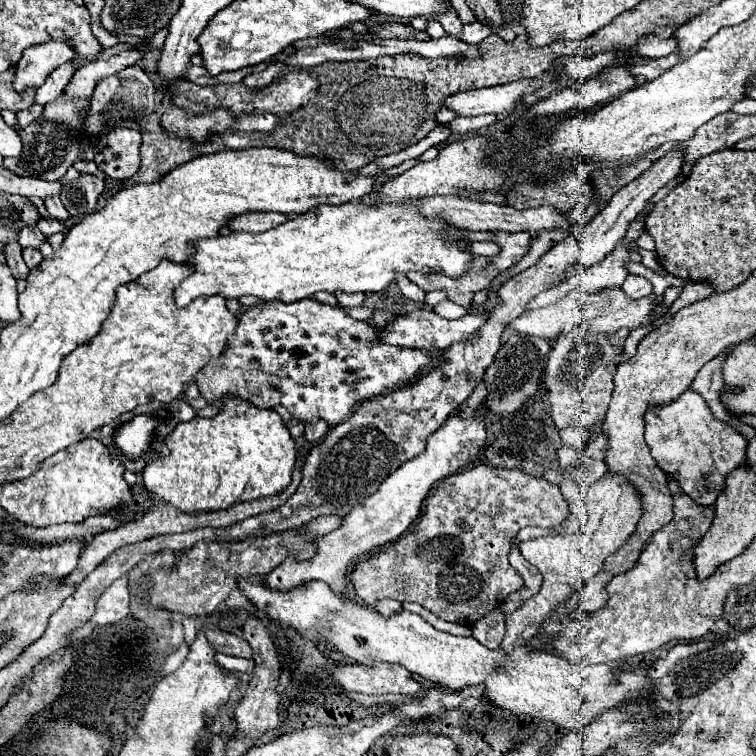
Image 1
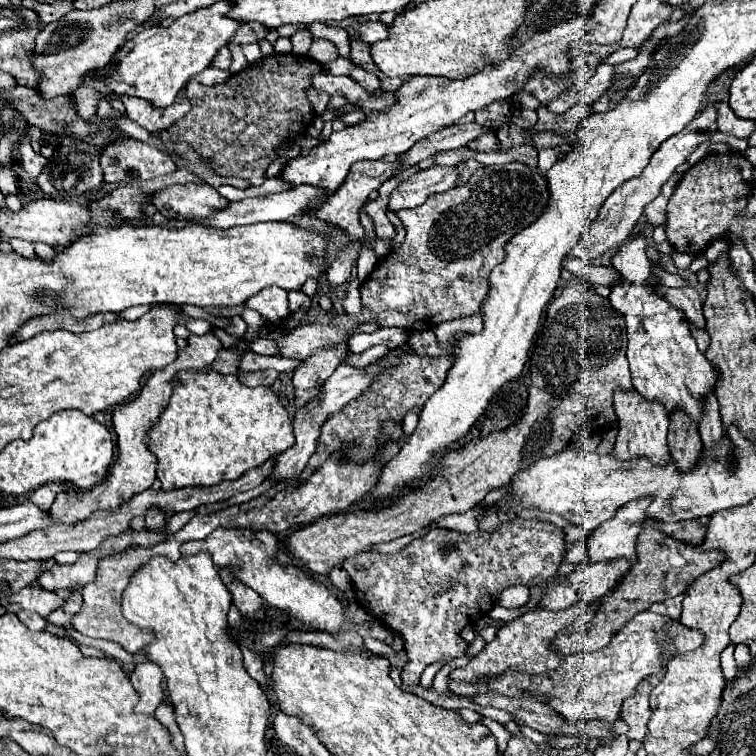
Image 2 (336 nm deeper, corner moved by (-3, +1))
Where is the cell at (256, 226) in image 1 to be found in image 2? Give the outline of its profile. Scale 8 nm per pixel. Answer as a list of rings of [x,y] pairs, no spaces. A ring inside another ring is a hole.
[[[183,183],[159,189],[151,197],[151,205],[171,219],[197,219],[213,215],[215,211],[227,207],[223,199],[211,185],[205,183]]]

